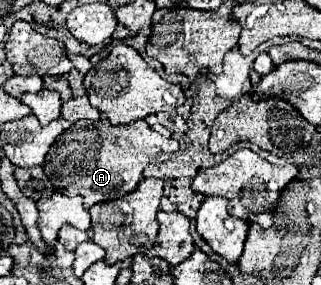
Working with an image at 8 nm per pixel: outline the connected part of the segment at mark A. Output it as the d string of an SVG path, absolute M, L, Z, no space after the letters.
M79 120L55 140L43 162L43 170L59 194L83 196L83 206L89 210L93 204L133 192L141 182L143 168L155 156L177 150L177 140L169 140L153 132L145 120L133 122L131 126L113 126L107 120Z

